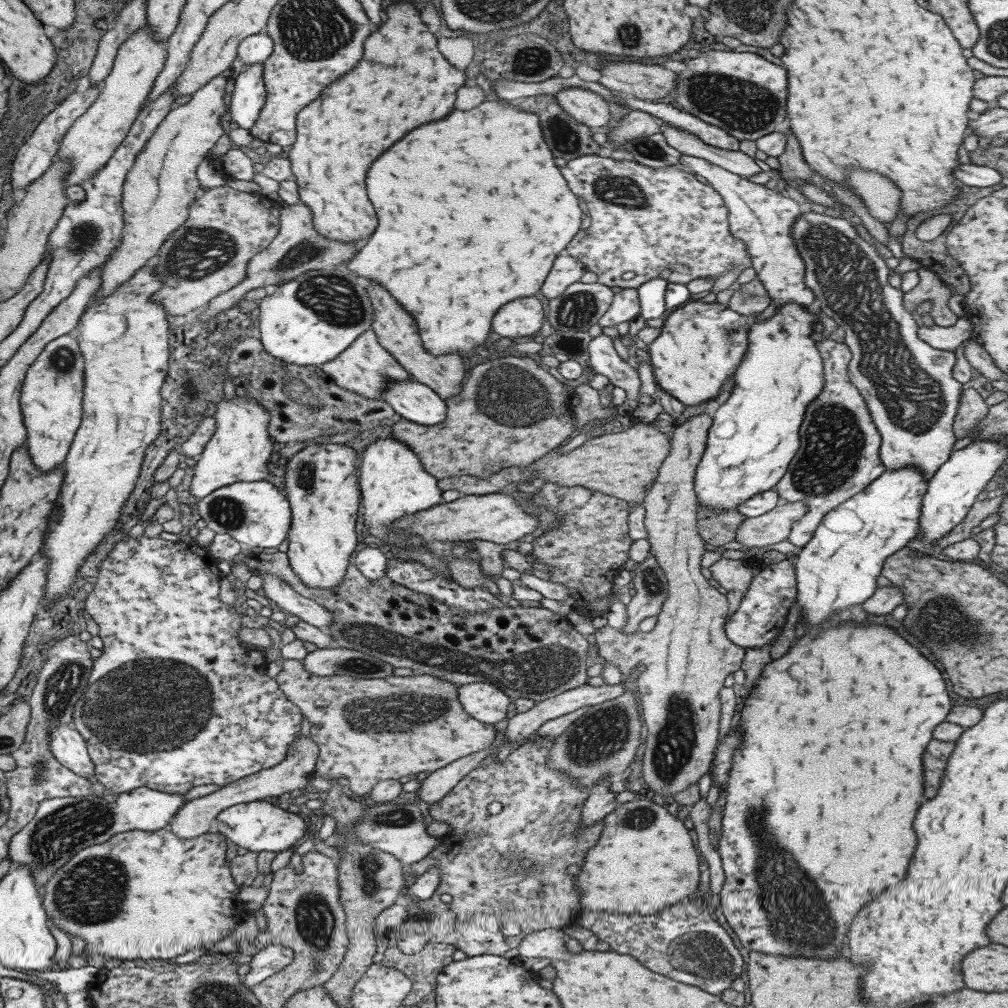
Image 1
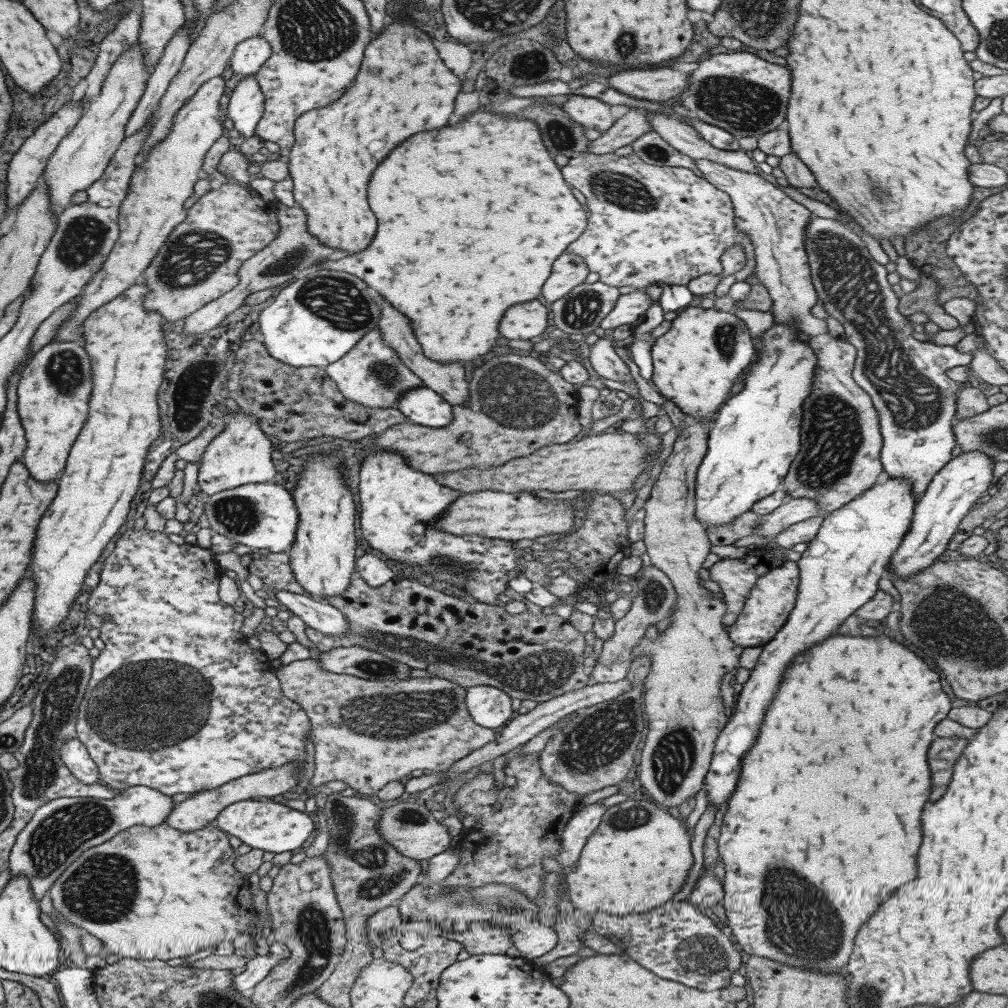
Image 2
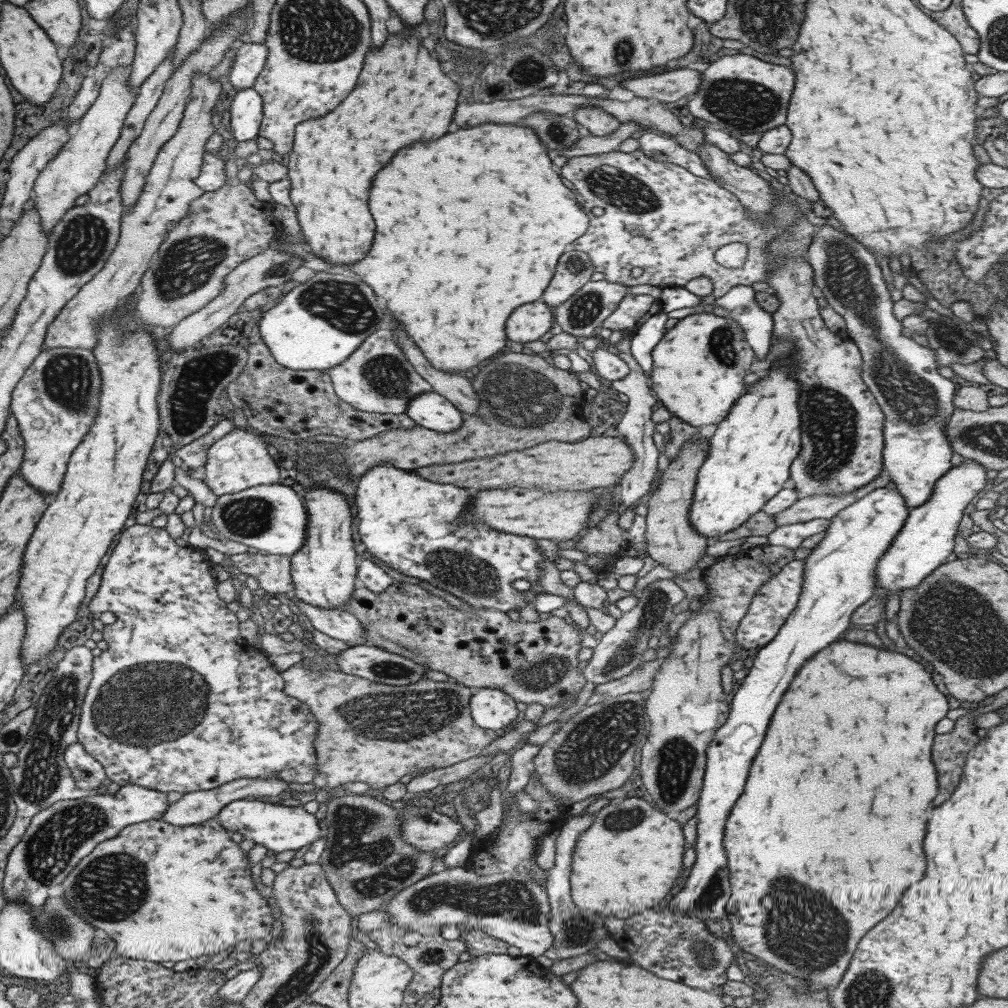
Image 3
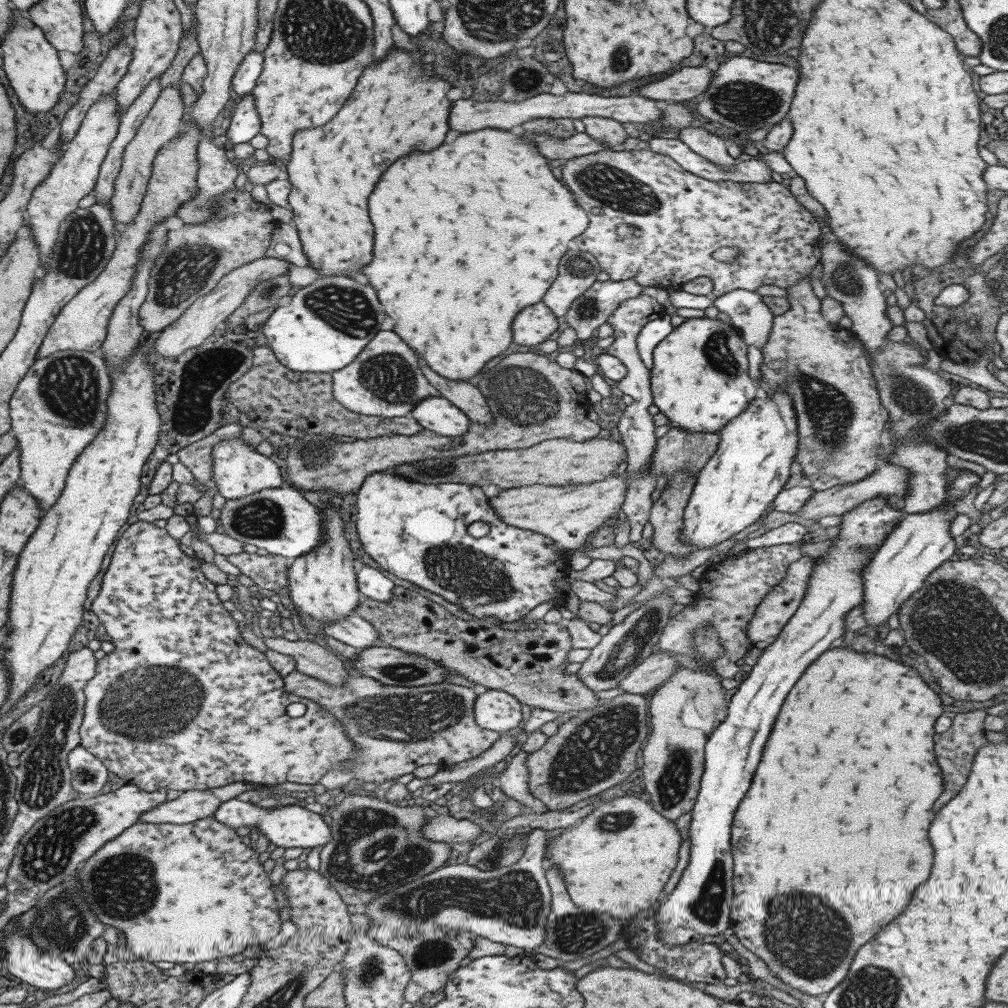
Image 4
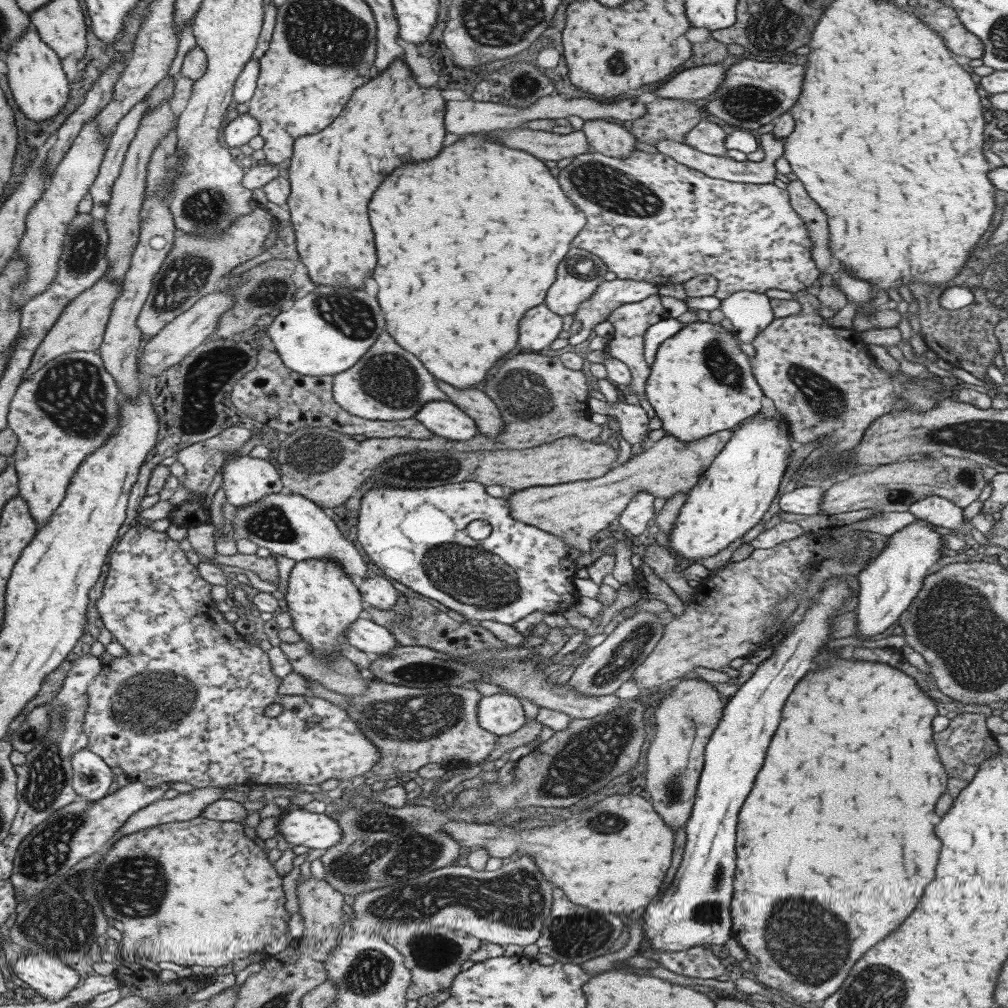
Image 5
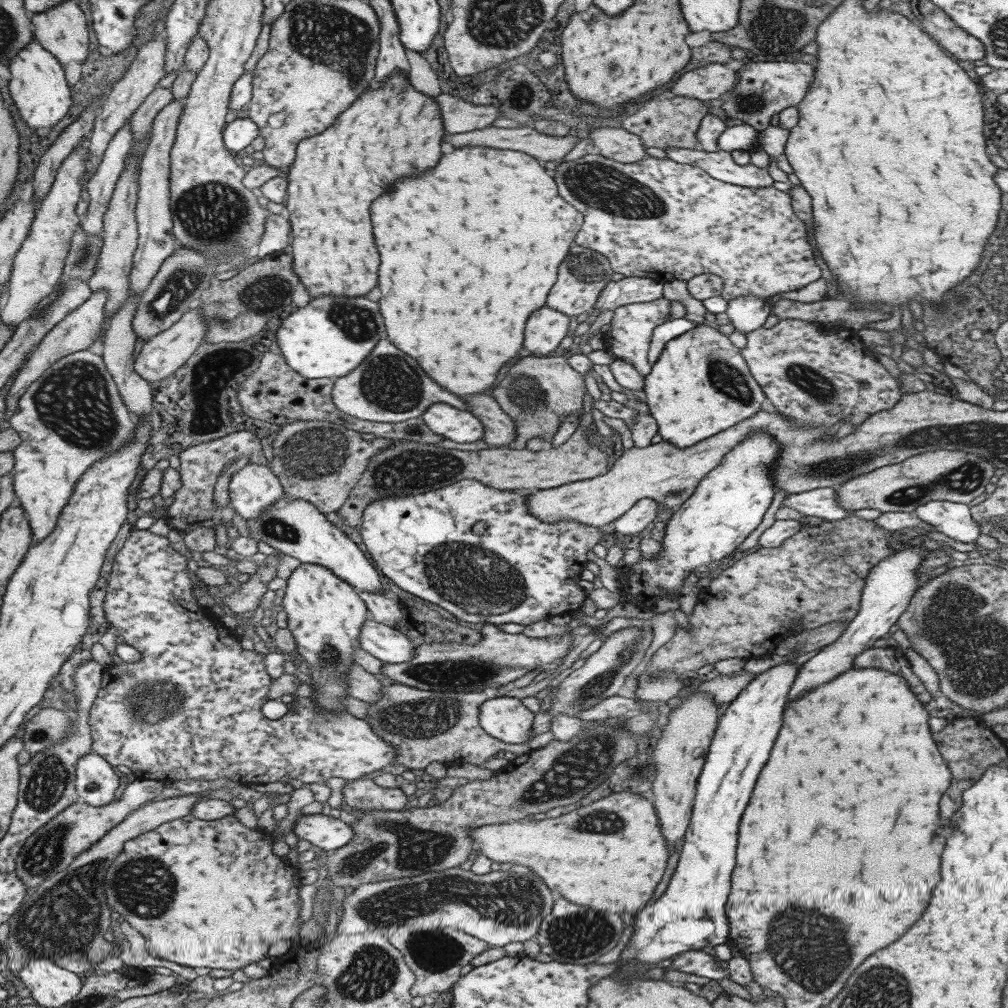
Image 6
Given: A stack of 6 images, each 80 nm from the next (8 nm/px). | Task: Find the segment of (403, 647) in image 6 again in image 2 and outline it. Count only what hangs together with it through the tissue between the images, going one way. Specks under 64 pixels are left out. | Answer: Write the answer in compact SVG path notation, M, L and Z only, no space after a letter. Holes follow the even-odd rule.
M275 590L273 598L278 601L280 608L298 616L306 627L321 634L342 638L349 628L347 616L343 616L337 609L324 602L314 601L307 595Z

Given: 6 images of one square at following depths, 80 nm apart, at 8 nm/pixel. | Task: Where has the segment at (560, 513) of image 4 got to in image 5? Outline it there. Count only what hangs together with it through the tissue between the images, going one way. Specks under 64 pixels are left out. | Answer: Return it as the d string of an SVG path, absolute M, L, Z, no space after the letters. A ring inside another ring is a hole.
M733 429L714 432L688 443L665 434L649 448L645 448L639 454L631 454L623 465L608 470L599 478L509 491L506 501L510 516L523 524L530 524L542 529L543 532L550 532L553 536L565 540L573 548L587 553L590 550L588 544L590 538L602 528L613 526L614 521L636 492L648 492L651 496L664 499L670 499L679 493L686 494L730 439Z

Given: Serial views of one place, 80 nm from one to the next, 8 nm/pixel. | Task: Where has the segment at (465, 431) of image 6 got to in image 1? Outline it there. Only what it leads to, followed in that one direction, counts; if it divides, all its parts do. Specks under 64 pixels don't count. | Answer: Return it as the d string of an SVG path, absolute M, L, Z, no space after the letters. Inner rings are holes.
M413 378L389 383L380 396L401 419L415 424L441 423L446 415L445 400Z

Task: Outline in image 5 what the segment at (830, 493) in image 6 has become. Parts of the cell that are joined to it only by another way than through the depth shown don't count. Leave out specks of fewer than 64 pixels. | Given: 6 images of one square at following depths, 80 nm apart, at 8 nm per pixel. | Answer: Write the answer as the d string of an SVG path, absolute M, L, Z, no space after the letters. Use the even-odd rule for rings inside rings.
M807 485L805 487L793 487L779 495L777 506L779 511L791 512L791 514L824 514L820 510L819 503L822 501L822 492L825 486Z

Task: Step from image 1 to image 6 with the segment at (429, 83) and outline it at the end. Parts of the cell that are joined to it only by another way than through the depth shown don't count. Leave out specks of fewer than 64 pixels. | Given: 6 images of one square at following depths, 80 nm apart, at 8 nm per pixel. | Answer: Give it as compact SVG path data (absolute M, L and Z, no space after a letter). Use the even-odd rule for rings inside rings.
M402 72L391 73L391 76L387 76L387 80L383 80L383 84L377 90L365 90L359 96L359 100L355 100L345 112L341 112L341 116L337 116L337 120L331 124L331 127L327 127L327 130L323 130L321 134L299 140L299 144L295 148L294 160L288 168L288 175L285 176L288 179L286 186L287 202L285 202L285 206L289 215L287 221L291 226L287 250L289 250L289 254L292 256L292 269L294 273L297 275L298 280L301 280L301 284L309 290L311 298L321 296L321 294L363 296L363 294L367 294L375 286L375 282L377 282L375 272L377 272L377 266L379 266L379 256L375 252L375 244L373 244L373 236L371 236L371 224L369 224L369 204L371 204L371 200L375 200L375 196L379 196L381 192L385 192L393 184L393 180L403 178L403 176L415 176L415 174L419 174L419 172L423 172L427 168L433 168L435 162L441 156L439 154L439 142L441 142L441 136L443 136L443 126L441 126L439 108L437 108L437 104L435 104L435 100L431 96L415 92L413 86L411 86L411 94L407 94L409 86L411 84L409 84L407 77L403 76ZM359 160L377 162L377 164L341 164L341 162L359 162Z

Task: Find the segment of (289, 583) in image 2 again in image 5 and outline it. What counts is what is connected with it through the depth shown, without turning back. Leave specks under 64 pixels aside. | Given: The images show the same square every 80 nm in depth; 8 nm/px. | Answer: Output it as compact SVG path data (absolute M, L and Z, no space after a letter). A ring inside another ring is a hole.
M216 552L211 557L210 562L216 566L225 565L243 569L244 572L250 572L253 576L257 576L259 580L269 583L277 583L277 566L275 566L275 558L271 556L267 558L259 558L259 556L235 553L232 556L219 555Z

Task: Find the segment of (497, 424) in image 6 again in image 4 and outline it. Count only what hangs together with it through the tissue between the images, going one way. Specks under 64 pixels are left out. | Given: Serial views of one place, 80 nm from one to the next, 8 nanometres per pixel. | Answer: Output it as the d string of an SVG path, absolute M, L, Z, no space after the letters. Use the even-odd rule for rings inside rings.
M417 356L417 364L425 380L435 388L439 396L456 406L470 421L482 425L491 422L488 402L476 386L463 381L449 382L447 378L437 376L433 370L427 368L427 364L419 356Z

